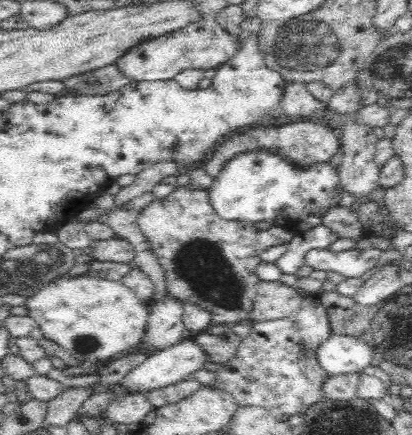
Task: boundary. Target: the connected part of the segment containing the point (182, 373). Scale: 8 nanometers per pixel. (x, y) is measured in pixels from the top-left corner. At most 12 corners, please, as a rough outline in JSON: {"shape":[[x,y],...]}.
{"shape":[[195,338],[155,352],[121,384],[149,392],[203,369]]}

